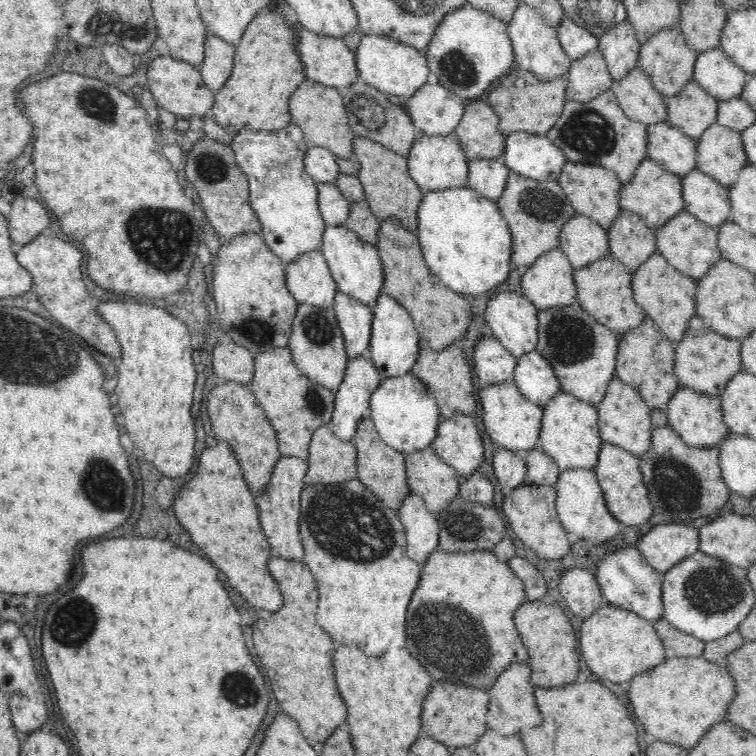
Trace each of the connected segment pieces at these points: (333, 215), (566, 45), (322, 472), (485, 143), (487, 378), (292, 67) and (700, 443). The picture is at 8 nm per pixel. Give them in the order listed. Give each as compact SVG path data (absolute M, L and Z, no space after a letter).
M316 183L319 211L326 225L345 225L350 214L350 201L332 184Z
M568 16L559 21L556 31L564 52L571 60L580 58L584 53L598 47L598 36L582 28Z
M329 425L312 434L308 452L305 484L336 484L357 478L354 443L338 438Z
M476 100L465 106L454 133L458 135L466 160L502 159L505 136L498 126L499 117L486 101Z
M484 338L474 350L474 372L482 384L512 381L516 358L496 338Z
M264 10L251 20L235 46L233 68L226 84L214 93L214 104L211 105L211 110L218 125L223 128L240 126L250 131L277 131L292 123L290 112L287 111L289 98L306 79L302 63L299 62L298 54L295 54L294 43L295 32L291 28L291 23L284 18L284 13L278 10Z
M680 387L667 401L665 410L668 424L680 435L680 438L694 448L718 447L719 442L730 431L723 422L722 407L718 395L708 395L696 390Z

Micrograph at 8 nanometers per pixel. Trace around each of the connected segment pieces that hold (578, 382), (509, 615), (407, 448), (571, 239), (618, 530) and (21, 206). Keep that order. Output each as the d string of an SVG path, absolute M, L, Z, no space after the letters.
M572 305L540 309L538 321L537 352L554 369L561 391L591 405L598 405L607 392L607 386L615 378L619 346L616 333L596 321L589 312L582 308L576 310Z
M438 548L427 557L426 561L424 561L420 584L418 584L418 588L416 588L414 596L412 596L410 608L408 608L408 630L406 630L406 632L408 632L408 642L406 642L406 646L408 646L408 650L412 652L412 656L414 656L416 660L422 662L422 666L428 670L433 679L456 681L458 684L487 690L494 684L495 678L508 664L512 664L512 662L515 661L526 663L529 658L526 645L522 642L522 637L519 635L514 624L515 609L525 602L524 585L520 577L510 568L508 563L501 561L491 551L474 550L472 552L446 552Z
M411 373L384 378L370 396L370 417L379 437L398 452L418 452L431 446L435 428L442 419L436 399Z
M578 212L562 224L558 244L574 269L584 268L599 257L609 255L606 229Z
M576 468L559 472L555 485L555 510L563 527L573 539L590 540L594 544L606 544L616 540L624 532L624 525L614 519L603 500L602 487L593 469Z
M31 195L16 196L9 202L7 232L10 240L17 248L38 236L50 226L50 216L42 203Z

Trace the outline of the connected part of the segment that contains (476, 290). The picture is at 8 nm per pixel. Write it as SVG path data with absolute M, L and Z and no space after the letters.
M466 186L464 188L431 189L418 204L418 244L428 268L450 290L466 297L494 292L506 282L510 272L511 234L506 219L495 201Z

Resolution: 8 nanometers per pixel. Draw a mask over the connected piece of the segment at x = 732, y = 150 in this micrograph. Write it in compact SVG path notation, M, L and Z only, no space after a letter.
M720 124L708 126L695 144L696 168L725 187L736 182L738 172L747 163L740 133Z

